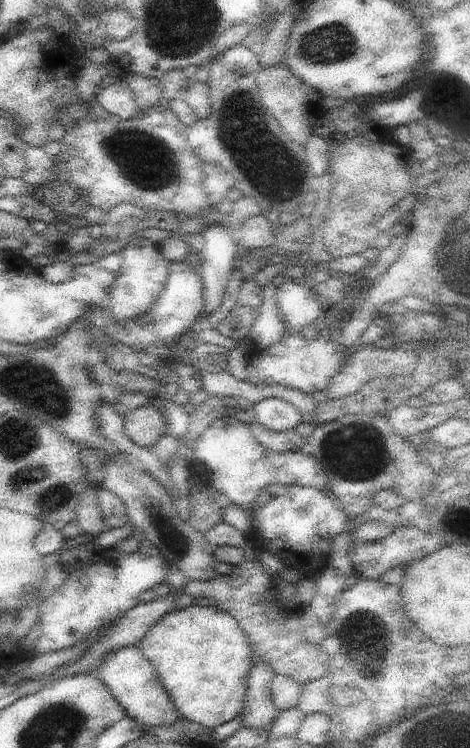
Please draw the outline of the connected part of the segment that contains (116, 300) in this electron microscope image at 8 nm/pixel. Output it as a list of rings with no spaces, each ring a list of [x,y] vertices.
[[[135,238],[122,248],[123,262],[116,283],[105,304],[113,317],[123,323],[151,310],[166,289],[170,262],[161,254],[160,244],[146,238]]]

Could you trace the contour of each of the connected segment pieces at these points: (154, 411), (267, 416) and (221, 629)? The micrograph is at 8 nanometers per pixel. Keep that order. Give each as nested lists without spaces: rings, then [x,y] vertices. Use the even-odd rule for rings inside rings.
[[[150,403],[131,411],[123,420],[127,436],[141,448],[155,447],[169,428],[163,409]]]
[[[266,398],[254,406],[257,422],[273,432],[292,431],[302,423],[301,412],[290,402],[278,398]]]
[[[215,604],[174,609],[146,634],[138,648],[158,672],[182,718],[213,731],[243,712],[253,651],[238,622]]]

